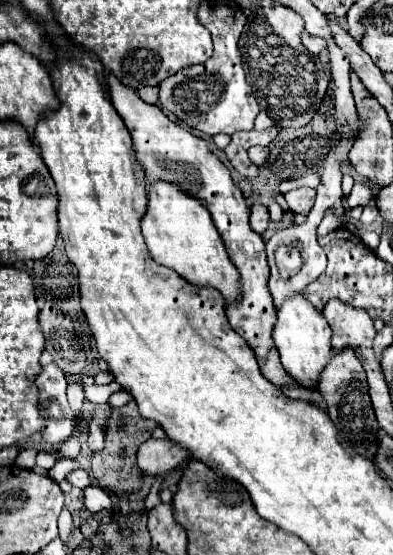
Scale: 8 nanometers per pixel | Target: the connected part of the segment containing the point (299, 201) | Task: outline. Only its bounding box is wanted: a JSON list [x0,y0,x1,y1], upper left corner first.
[285,187,315,215]

